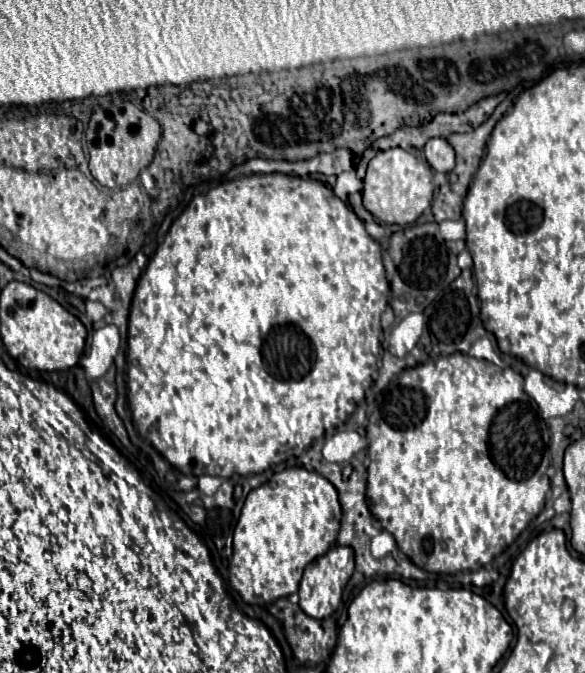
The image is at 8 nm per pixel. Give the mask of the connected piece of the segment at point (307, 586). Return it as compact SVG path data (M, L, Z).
M334 545L326 555L314 559L306 569L300 579L300 607L308 617L314 619L326 619L339 607L342 601L344 585L352 577L354 571L354 551L350 547Z

